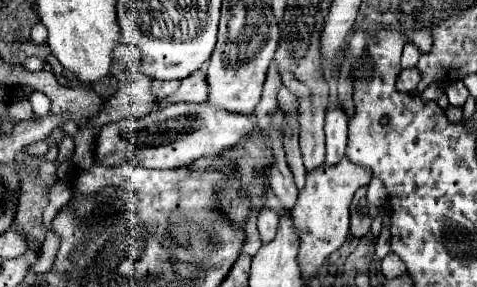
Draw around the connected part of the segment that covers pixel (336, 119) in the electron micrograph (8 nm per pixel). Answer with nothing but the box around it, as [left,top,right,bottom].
[325,106,349,164]

